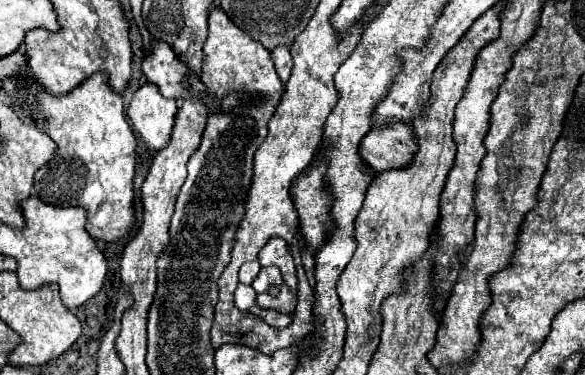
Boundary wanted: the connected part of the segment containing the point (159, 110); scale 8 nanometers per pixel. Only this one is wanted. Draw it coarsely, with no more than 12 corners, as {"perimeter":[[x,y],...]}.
{"perimeter":[[146,81],[128,117],[152,149],[166,147],[178,105]]}

